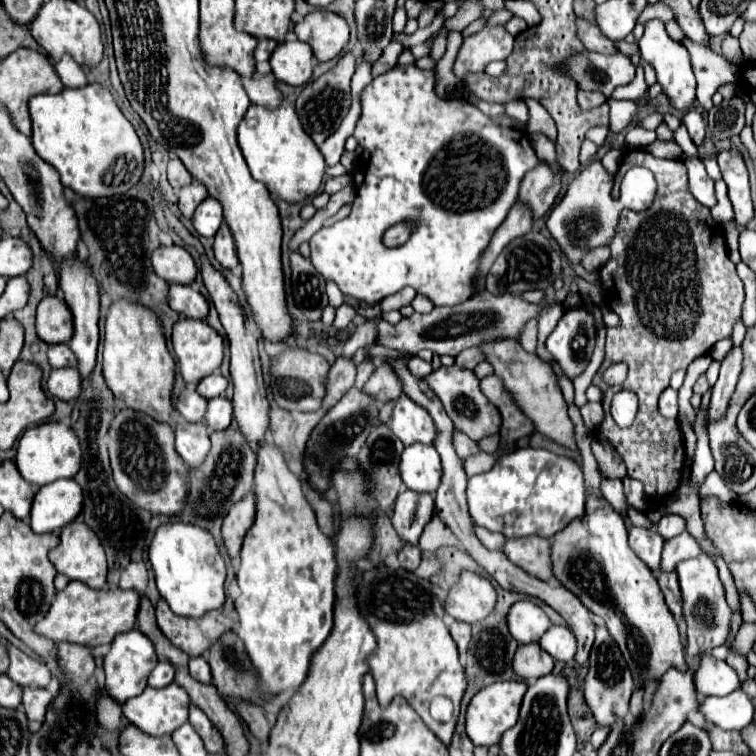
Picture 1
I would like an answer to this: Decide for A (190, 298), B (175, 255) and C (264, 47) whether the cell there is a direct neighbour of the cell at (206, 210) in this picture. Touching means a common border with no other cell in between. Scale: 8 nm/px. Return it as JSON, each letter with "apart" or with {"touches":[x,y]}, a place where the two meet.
{"A":"apart","B":"apart","C":"apart"}

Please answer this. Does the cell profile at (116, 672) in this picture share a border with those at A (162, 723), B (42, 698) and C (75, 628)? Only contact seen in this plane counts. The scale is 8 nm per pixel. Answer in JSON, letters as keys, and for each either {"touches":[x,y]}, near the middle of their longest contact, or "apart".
{"A":{"touches":[135,695]},"B":"apart","C":{"touches":[120,633]}}

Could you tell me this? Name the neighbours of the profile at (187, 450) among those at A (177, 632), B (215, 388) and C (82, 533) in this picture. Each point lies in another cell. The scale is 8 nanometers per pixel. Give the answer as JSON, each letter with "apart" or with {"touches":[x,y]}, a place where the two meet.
{"A":"apart","B":"apart","C":"apart"}

